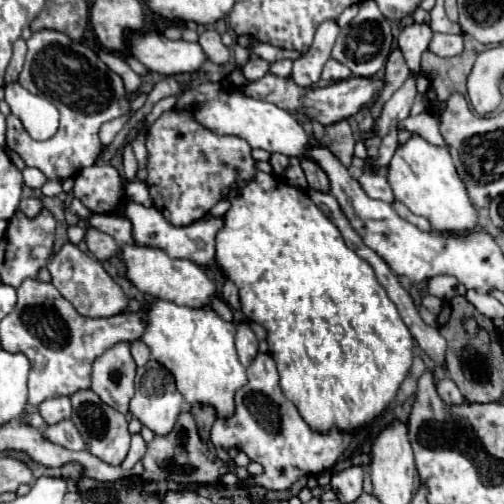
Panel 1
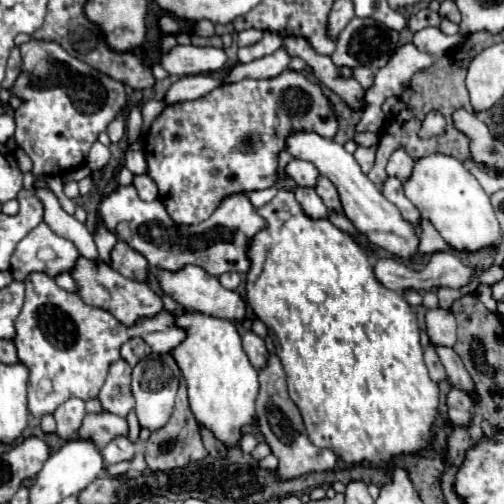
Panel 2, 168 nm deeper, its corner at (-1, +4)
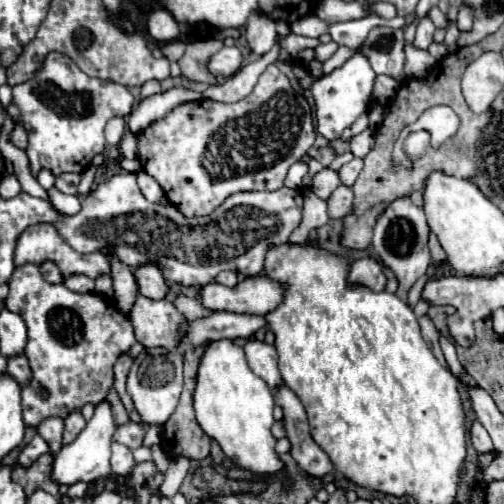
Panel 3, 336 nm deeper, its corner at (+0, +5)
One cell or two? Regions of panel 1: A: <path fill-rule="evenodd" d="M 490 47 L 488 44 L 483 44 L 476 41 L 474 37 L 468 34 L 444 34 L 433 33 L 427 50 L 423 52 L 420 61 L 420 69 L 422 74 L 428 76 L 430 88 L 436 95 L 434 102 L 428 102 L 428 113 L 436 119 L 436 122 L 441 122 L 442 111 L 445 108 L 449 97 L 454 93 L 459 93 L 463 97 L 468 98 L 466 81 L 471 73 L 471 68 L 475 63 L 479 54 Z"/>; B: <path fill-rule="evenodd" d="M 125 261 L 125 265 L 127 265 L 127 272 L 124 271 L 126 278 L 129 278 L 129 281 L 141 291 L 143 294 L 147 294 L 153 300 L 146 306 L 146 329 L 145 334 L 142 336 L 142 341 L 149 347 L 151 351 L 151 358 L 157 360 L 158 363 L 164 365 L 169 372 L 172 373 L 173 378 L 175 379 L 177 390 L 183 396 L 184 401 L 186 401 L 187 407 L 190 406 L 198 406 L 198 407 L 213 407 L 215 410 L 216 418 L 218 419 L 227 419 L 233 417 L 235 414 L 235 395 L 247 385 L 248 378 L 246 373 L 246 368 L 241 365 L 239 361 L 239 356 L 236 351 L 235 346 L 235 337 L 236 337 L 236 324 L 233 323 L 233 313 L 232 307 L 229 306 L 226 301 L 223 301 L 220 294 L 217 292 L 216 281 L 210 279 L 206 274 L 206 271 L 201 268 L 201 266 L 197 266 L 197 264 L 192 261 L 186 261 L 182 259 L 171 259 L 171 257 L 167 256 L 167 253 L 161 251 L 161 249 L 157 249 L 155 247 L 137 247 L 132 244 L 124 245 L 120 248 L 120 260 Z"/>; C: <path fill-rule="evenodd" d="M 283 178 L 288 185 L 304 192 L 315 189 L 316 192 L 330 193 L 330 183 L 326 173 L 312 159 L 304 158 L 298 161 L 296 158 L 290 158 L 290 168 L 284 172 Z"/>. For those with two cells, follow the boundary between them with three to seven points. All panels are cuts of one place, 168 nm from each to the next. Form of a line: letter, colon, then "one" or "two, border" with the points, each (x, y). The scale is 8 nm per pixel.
A: two, border (463, 34), (463, 48), (458, 54), (438, 56), (434, 52), (427, 50)
B: two, border (153, 299), (168, 300), (192, 308), (209, 306), (225, 320), (232, 322)
C: two, border (300, 161), (300, 168), (310, 188)

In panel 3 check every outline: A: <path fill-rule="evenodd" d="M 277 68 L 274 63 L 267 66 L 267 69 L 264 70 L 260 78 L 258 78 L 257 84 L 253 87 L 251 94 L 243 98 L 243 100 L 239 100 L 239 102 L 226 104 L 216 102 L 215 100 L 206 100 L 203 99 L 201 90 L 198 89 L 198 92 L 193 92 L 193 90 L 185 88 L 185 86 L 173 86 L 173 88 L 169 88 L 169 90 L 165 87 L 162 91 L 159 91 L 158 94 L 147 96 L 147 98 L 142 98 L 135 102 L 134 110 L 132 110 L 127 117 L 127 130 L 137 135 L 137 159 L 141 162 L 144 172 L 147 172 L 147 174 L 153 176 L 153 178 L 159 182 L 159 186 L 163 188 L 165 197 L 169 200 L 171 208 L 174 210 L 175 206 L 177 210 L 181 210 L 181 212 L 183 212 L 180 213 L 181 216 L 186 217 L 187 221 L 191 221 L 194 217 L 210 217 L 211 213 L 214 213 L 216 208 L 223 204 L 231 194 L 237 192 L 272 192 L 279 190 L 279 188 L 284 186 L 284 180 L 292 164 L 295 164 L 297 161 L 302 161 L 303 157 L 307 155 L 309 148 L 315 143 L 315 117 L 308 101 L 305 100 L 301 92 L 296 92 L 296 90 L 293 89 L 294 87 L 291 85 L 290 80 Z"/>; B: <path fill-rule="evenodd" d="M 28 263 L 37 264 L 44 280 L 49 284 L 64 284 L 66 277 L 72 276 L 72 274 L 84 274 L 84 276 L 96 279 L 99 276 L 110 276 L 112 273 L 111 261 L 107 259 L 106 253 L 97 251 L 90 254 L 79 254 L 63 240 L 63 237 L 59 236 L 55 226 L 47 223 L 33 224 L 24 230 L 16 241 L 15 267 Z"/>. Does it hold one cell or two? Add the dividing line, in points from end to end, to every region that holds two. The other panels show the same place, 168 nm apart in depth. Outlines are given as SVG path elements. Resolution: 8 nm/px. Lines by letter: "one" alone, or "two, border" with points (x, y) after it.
A: two, border (202, 99), (187, 101), (177, 105), (165, 116), (147, 125), (136, 134)
B: two, border (40, 266), (44, 261), (50, 260), (65, 277)

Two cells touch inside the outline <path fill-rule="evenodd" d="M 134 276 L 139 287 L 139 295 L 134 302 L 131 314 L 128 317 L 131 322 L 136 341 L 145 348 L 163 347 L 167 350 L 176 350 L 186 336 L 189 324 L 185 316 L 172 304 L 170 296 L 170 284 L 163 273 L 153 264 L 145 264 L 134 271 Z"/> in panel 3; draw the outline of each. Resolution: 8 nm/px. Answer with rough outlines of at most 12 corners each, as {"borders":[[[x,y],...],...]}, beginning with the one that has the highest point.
{"borders":[[[153,264],[134,271],[139,295],[170,296],[170,284]],[[138,295],[128,320],[145,348],[176,350],[189,327],[171,298]]]}

